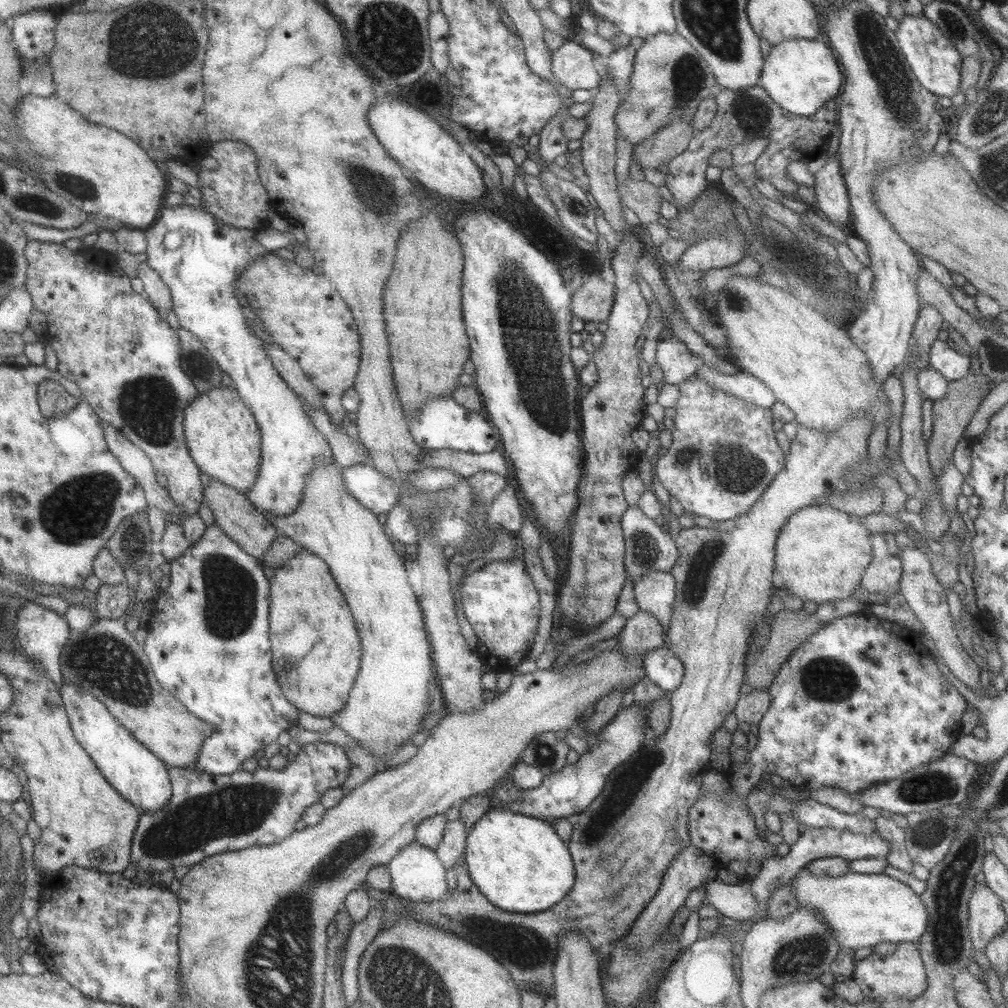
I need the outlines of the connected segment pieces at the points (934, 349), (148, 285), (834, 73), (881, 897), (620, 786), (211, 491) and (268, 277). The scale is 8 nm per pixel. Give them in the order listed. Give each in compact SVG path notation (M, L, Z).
M939 339L932 343L929 357L931 366L949 381L966 377L972 364L970 356L960 354L946 341Z
M145 262L138 267L137 271L137 277L143 282L144 295L154 305L154 308L157 308L160 316L167 319L168 313L173 310L173 298L168 285Z
M798 38L772 46L759 82L780 108L798 116L812 116L826 107L828 100L836 99L845 76L835 52L824 40Z
M802 869L792 882L792 892L800 907L812 907L836 935L838 947L856 951L884 942L913 943L920 939L928 926L928 911L917 893L886 874L848 872L838 878L812 876Z
M868 412L864 417L844 423L838 433L816 433L804 425L799 425L795 440L786 456L785 466L768 485L764 494L754 506L732 520L714 521L707 528L686 528L680 531L675 542L678 547L678 560L670 572L676 581L676 600L671 623L665 634L665 646L684 663L685 676L678 688L669 692L671 723L664 736L650 735L642 748L631 755L630 760L618 765L609 775L602 792L573 824L569 849L576 870L576 882L559 904L545 912L521 914L505 912L486 899L470 877L464 857L457 861L453 870L456 873L457 887L448 890L444 897L430 903L406 902L403 909L390 912L384 908L380 928L390 928L402 916L432 923L438 930L446 930L462 940L470 940L478 948L494 956L523 988L538 988L547 996L554 993L553 964L558 954L557 944L566 930L582 934L590 948L598 949L622 940L631 930L634 921L647 908L662 885L662 876L668 871L675 856L691 844L688 828L689 808L698 800L702 778L711 769L712 738L718 728L724 726L724 718L733 712L740 700L740 687L744 680L747 654L753 644L753 634L765 610L771 604L775 583L775 546L778 533L791 514L805 506L825 504L833 494L844 494L851 486L843 479L842 473L854 465L868 459L867 450L872 421Z
M211 478L208 488L203 489L203 500L213 511L216 524L226 532L230 540L234 540L234 543L245 550L246 554L253 556L254 560L262 562L260 558L270 550L279 535L269 520L250 502L247 495Z
M269 251L264 256L251 260L248 268L237 277L237 288L246 295L250 302L249 308L262 320L274 343L299 361L302 370L312 379L316 392L322 396L323 408L328 412L332 425L344 430L343 422L348 412L342 405L342 398L344 392L353 387L359 371L361 338L353 312L334 283L324 274L315 274L301 260L290 261Z

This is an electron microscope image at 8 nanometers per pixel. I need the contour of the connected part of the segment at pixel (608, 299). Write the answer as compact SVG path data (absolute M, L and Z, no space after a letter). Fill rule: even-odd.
M600 273L590 274L571 296L573 316L585 322L604 322L609 319L614 304L615 286L606 283Z

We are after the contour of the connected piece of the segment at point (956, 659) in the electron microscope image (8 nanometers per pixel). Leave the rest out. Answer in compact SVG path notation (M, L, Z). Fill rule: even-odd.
M906 547L902 549L901 559L903 573L900 577L901 589L899 592L904 596L906 602L914 610L916 617L924 625L924 635L926 638L934 640L945 665L948 666L954 677L967 687L972 688L977 695L982 695L980 690L981 668L964 651L964 647L962 647L958 640L957 631L953 627L953 620L950 615L950 607L948 607L946 591L940 586L936 575L933 573L931 560L918 547Z

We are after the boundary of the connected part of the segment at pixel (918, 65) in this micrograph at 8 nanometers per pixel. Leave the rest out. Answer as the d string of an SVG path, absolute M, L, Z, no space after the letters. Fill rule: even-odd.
M906 14L899 21L899 27L895 33L902 54L926 90L938 97L947 96L948 98L959 92L963 58L960 57L958 49L950 42L949 37L944 36L933 22L930 22L924 14L922 16Z

